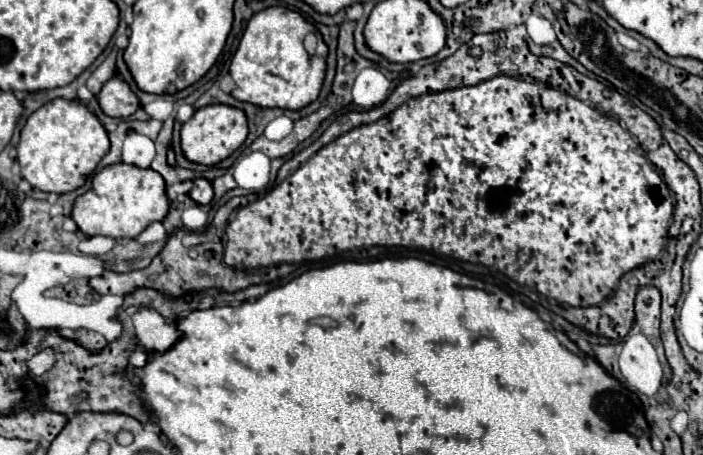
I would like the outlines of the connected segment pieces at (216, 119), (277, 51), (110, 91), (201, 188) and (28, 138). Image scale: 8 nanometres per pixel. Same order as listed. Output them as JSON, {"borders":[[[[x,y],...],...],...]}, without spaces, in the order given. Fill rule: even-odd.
{"borders":[[[[210,104],[210,106],[196,110],[194,116],[186,124],[182,124],[180,144],[182,144],[184,156],[190,162],[214,166],[214,164],[220,164],[230,154],[234,154],[238,146],[246,140],[246,136],[248,136],[248,124],[246,124],[246,116],[242,110],[224,106],[224,104]]],[[[272,6],[250,18],[240,38],[238,50],[230,64],[230,76],[236,82],[232,96],[240,102],[248,102],[260,108],[282,108],[282,110],[300,110],[314,102],[320,94],[324,72],[326,72],[326,54],[328,48],[318,38],[316,54],[308,62],[308,52],[304,50],[304,36],[316,28],[306,22],[298,12],[288,8]]],[[[113,77],[102,86],[102,90],[96,94],[96,100],[102,112],[110,118],[128,118],[140,106],[136,94],[118,77]]],[[[196,178],[194,180],[194,186],[190,190],[190,198],[196,202],[196,204],[210,204],[214,192],[212,192],[212,184],[206,180],[206,178]]],[[[56,98],[28,116],[16,150],[20,174],[32,188],[64,194],[80,188],[86,182],[86,176],[108,152],[108,134],[84,104]]]]}

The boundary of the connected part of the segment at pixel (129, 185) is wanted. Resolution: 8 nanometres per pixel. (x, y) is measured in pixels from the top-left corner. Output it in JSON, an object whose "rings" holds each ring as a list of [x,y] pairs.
{"rings":[[[114,164],[102,168],[92,178],[92,188],[78,196],[72,206],[72,220],[78,232],[86,236],[108,236],[114,240],[136,238],[148,224],[158,222],[166,216],[170,200],[164,192],[164,178],[154,170],[136,168],[130,164]]]}

